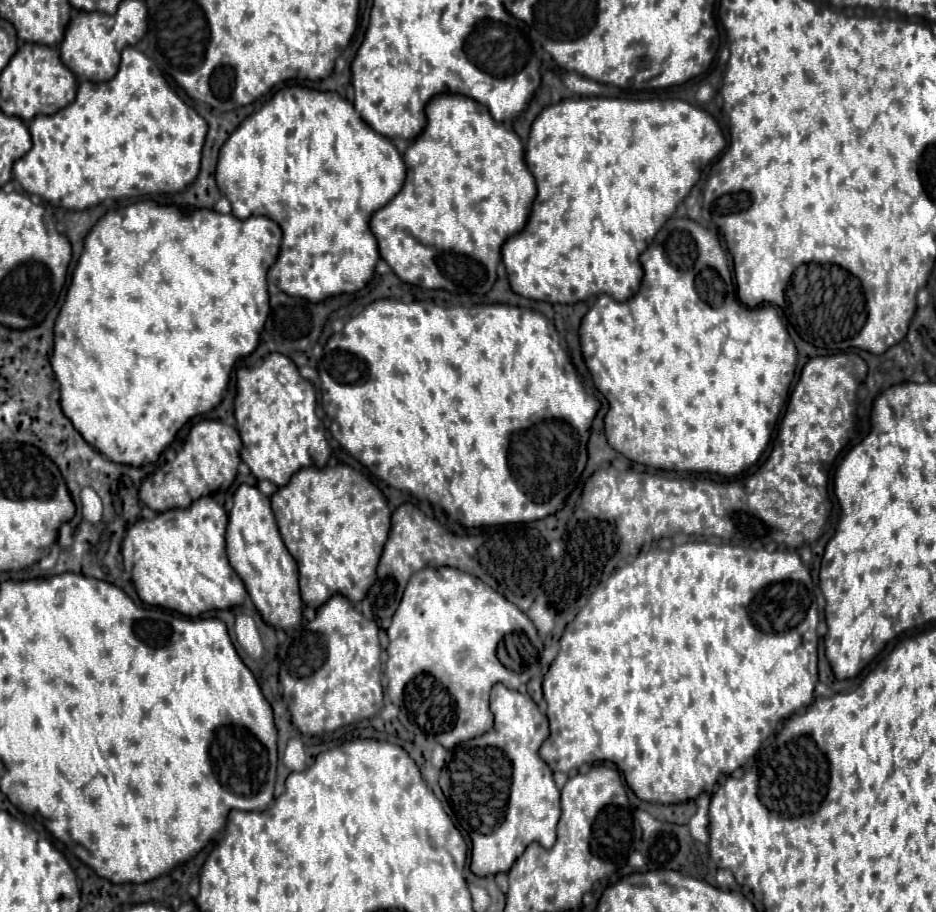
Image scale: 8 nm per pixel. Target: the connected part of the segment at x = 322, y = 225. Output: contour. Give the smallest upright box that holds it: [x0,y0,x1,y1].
[215,87,407,303]

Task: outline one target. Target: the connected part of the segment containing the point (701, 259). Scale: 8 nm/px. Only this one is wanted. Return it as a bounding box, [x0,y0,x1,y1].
[579,217,797,477]

